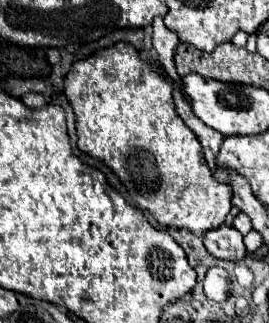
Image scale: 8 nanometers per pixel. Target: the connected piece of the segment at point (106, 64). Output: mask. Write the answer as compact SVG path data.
M123 42L97 50L87 60L75 62L65 76L65 96L73 106L77 118L77 148L111 168L111 172L127 186L131 200L139 208L147 210L161 226L179 230L185 228L197 236L203 236L207 232L203 236L203 242L215 258L233 262L243 260L247 254L243 236L233 226L223 224L231 210L231 188L229 184L219 184L213 178L197 136L175 112L171 90L173 86L159 72L155 72L149 62L141 60L133 46Z

